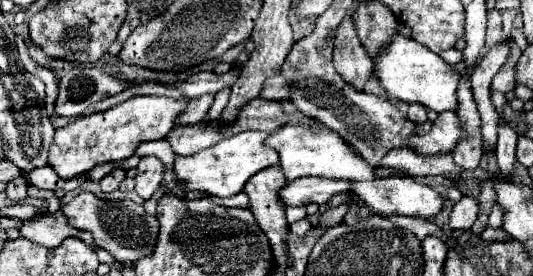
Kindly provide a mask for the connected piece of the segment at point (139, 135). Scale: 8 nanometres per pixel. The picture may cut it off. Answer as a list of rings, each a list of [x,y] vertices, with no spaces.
[[[132,97],[116,107],[110,107],[102,113],[92,113],[80,117],[70,125],[56,129],[54,141],[48,151],[48,165],[56,169],[62,179],[72,179],[88,173],[100,163],[128,159],[136,153],[136,147],[142,141],[158,141],[168,135],[178,113],[186,107],[188,99],[174,101],[170,97]]]

